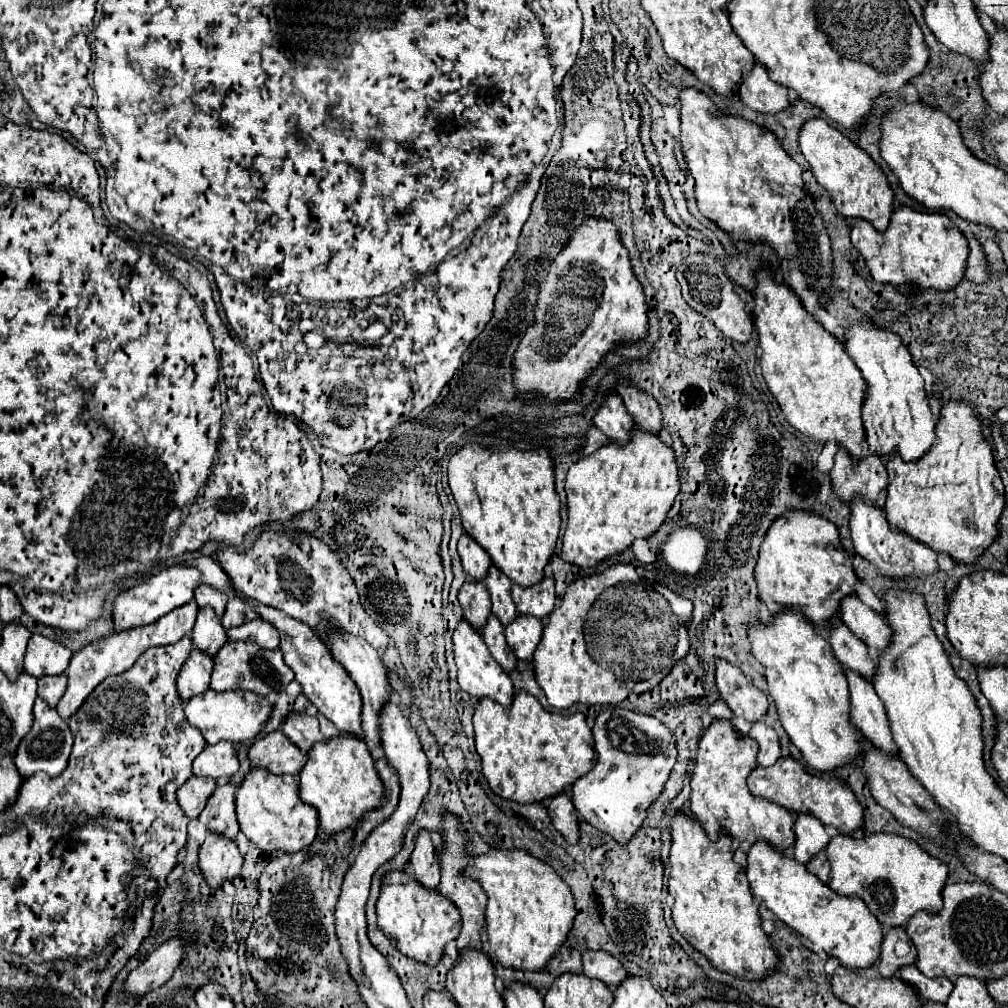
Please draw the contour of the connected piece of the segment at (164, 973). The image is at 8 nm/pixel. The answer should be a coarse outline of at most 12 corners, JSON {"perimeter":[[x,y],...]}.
{"perimeter":[[176,938],[158,946],[124,980],[128,994],[146,994],[170,980],[184,958]]}

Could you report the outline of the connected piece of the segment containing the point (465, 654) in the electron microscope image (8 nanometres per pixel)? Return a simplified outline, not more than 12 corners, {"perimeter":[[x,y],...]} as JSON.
{"perimeter":[[462,618],[454,630],[458,684],[510,706],[508,672]]}

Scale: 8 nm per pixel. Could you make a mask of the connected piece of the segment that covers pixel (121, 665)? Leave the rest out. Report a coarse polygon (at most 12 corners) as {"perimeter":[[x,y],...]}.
{"perimeter":[[198,604],[74,652],[56,710],[68,720],[108,676],[188,636]]}

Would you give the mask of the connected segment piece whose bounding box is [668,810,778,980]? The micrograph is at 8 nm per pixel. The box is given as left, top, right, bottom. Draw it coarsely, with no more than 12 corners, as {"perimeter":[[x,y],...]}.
{"perimeter":[[678,810],[668,892],[712,966],[760,980],[778,964],[734,838]]}

